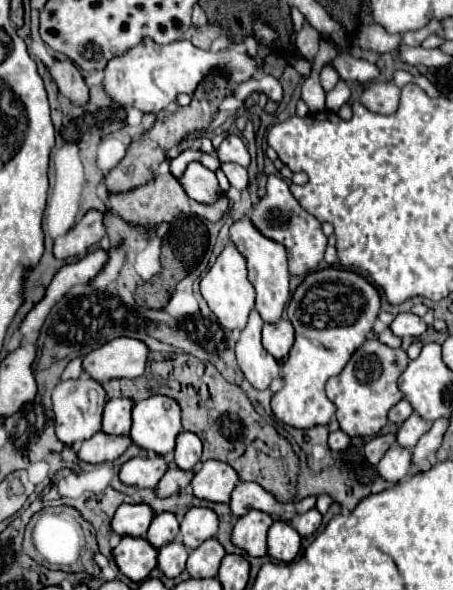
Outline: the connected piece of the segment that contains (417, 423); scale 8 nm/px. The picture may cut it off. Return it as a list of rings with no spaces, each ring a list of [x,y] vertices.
[[[412,413],[412,415],[404,421],[404,425],[398,429],[396,441],[398,441],[402,447],[410,447],[410,449],[412,449],[412,447],[418,443],[418,439],[420,439],[424,433],[428,433],[428,429],[430,429],[430,423],[424,421],[418,413]]]

